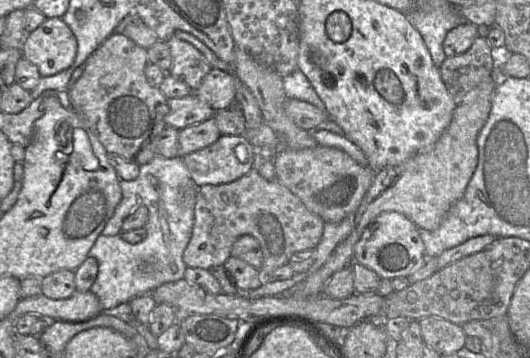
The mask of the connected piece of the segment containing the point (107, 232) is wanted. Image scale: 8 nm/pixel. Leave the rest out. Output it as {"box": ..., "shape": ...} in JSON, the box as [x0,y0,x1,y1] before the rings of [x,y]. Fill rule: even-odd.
{"box":[88,154,200,310],"shape":[[[158,154],[140,166],[136,179],[120,179],[119,183],[122,199],[88,253],[88,257],[98,262],[98,274],[89,290],[99,299],[102,310],[150,294],[164,283],[184,279],[187,266],[183,253],[192,236],[194,209],[200,188],[192,180],[183,157],[165,158]],[[140,206],[148,209],[148,221],[144,226],[147,236],[139,243],[129,243],[120,236],[121,227],[124,220]]]}

